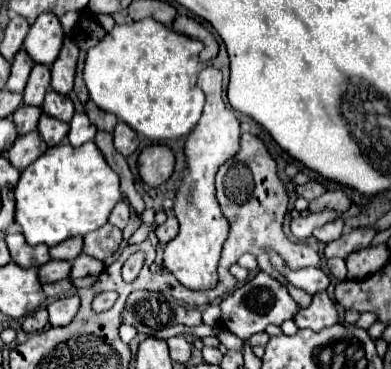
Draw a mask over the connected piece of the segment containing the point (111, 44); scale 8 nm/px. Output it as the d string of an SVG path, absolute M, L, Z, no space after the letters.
M152 17L132 25L116 25L96 47L88 49L84 81L92 101L128 123L138 135L150 141L186 137L198 123L204 107L204 93L196 85L202 43L174 33Z

